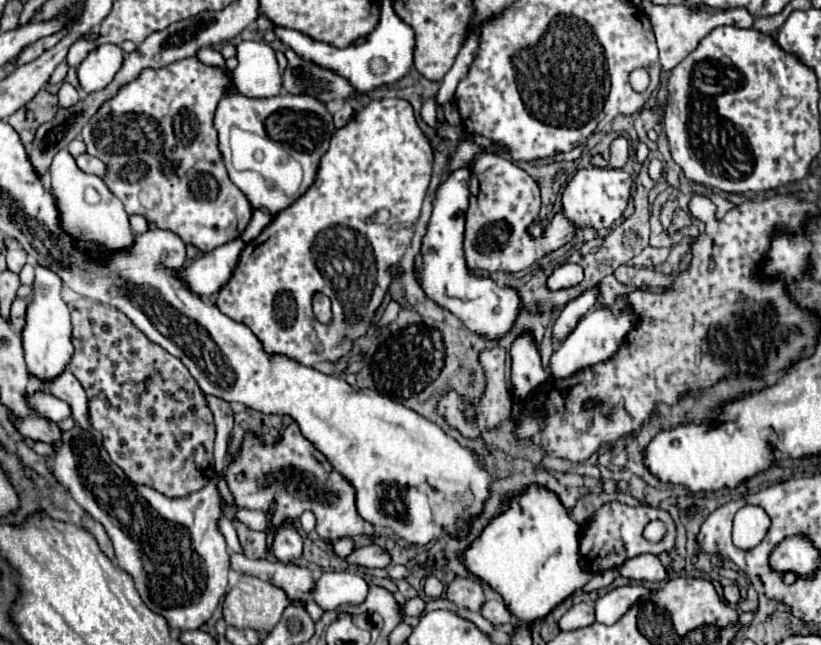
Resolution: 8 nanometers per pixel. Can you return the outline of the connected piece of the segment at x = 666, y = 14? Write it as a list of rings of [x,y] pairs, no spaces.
[[[644,1],[642,3],[642,11],[648,15],[650,23],[652,23],[652,29],[654,29],[654,35],[656,35],[656,41],[658,41],[658,49],[660,49],[660,65],[662,65],[662,71],[672,71],[686,55],[690,55],[698,43],[716,27],[720,25],[734,25],[734,27],[740,27],[740,29],[752,29],[754,25],[754,17],[746,11],[746,9],[728,9],[726,13],[706,13],[702,9],[698,11],[690,11],[688,7],[684,5],[666,5],[666,7],[660,7],[660,5],[654,5],[650,1]]]

